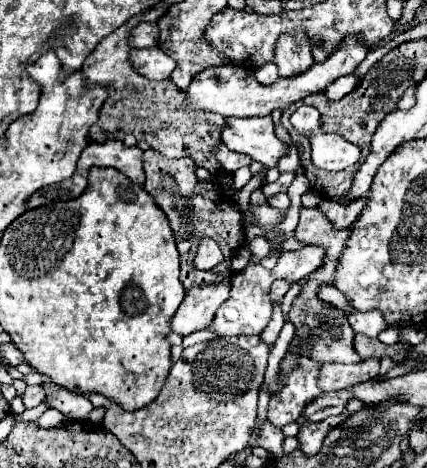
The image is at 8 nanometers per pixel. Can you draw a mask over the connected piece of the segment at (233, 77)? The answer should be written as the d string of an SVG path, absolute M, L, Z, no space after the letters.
M345 40L343 48L333 52L333 56L329 60L325 60L327 64L315 64L313 68L309 68L309 72L303 72L301 76L293 76L293 80L277 80L271 86L259 84L255 80L253 72L249 72L247 68L233 68L233 66L207 68L207 70L199 72L193 78L193 84L187 88L189 106L205 108L205 110L217 112L221 116L239 116L239 118L269 116L275 108L287 110L291 104L303 100L305 96L323 92L325 84L331 84L333 80L355 72L355 68L365 60L367 52L369 50L365 48L365 44L361 44L361 40Z

